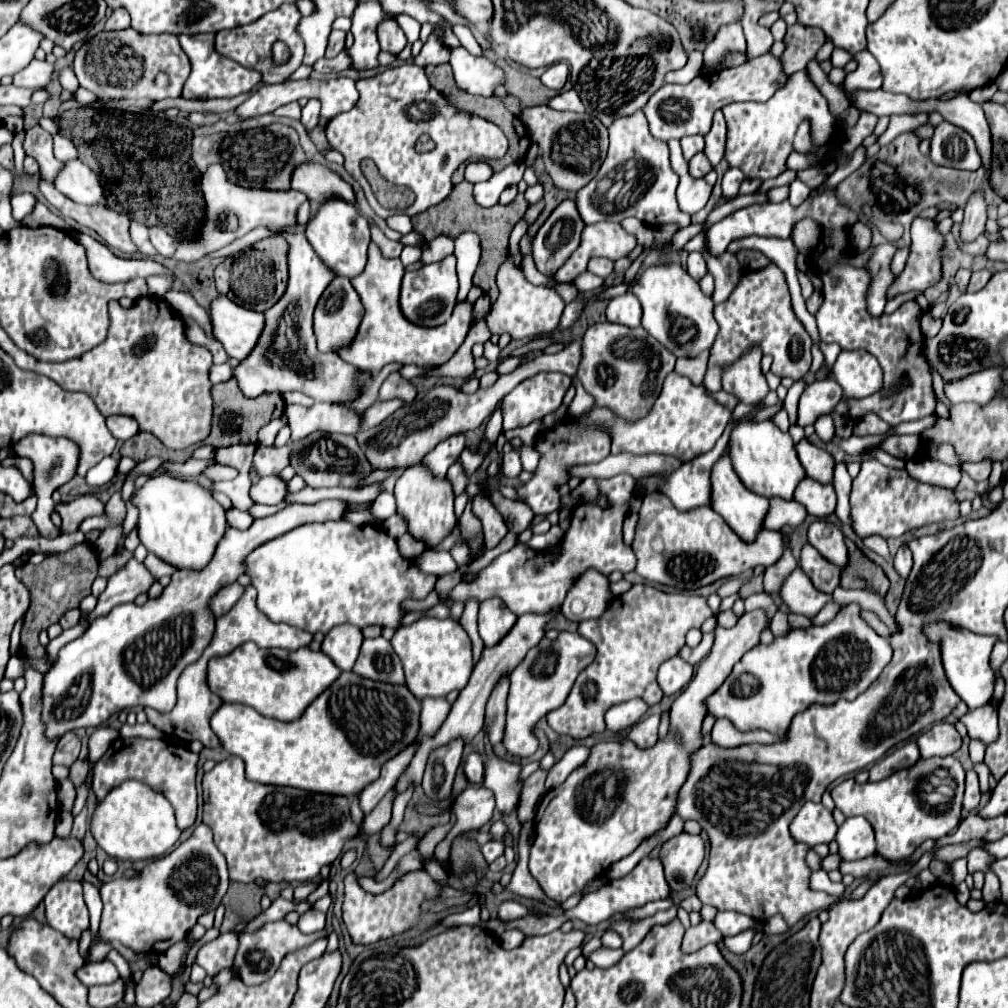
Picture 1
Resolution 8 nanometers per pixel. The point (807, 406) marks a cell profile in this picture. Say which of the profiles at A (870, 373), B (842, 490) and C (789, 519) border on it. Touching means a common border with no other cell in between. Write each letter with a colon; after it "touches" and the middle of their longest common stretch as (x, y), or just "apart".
A: touches (838, 385)
B: apart
C: apart

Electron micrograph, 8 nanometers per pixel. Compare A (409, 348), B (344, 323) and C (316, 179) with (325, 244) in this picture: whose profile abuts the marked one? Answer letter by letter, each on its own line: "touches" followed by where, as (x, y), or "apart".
A: touches (366, 263)
B: touches (344, 277)
C: touches (338, 199)

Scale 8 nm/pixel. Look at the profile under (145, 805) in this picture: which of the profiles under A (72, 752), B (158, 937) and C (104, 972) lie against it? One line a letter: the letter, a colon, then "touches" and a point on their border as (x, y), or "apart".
A: apart
B: touches (161, 856)
C: apart

